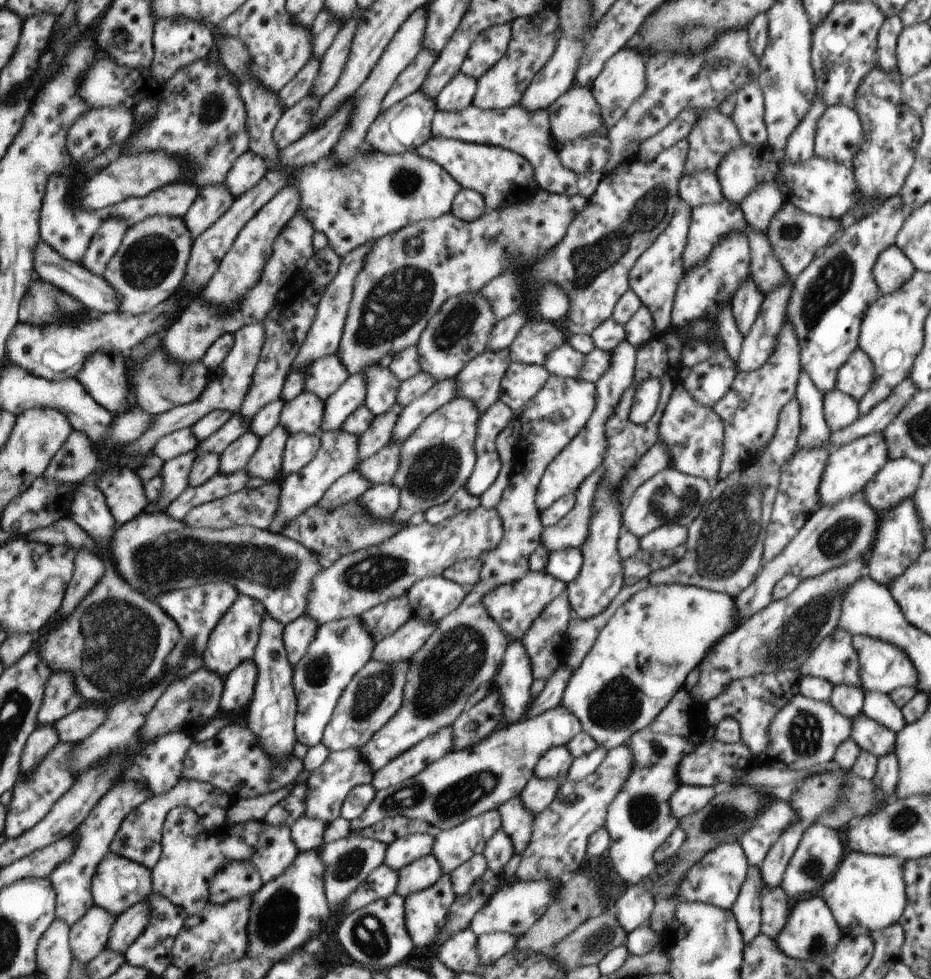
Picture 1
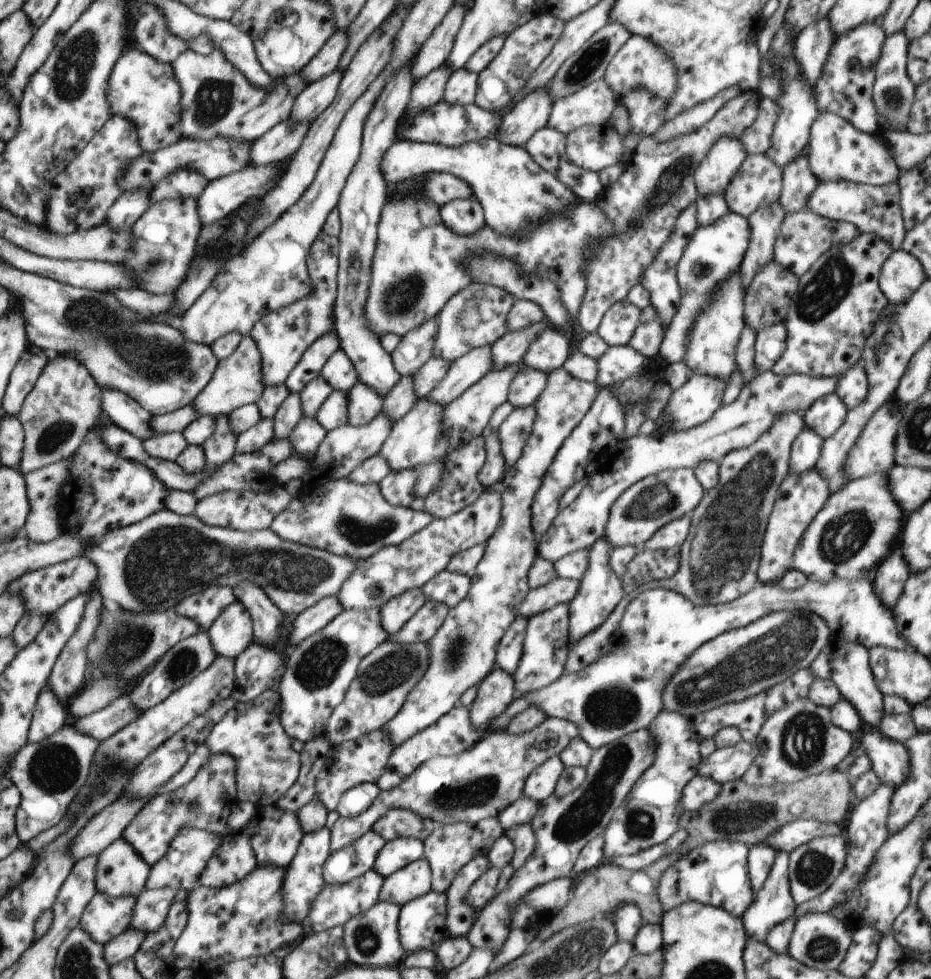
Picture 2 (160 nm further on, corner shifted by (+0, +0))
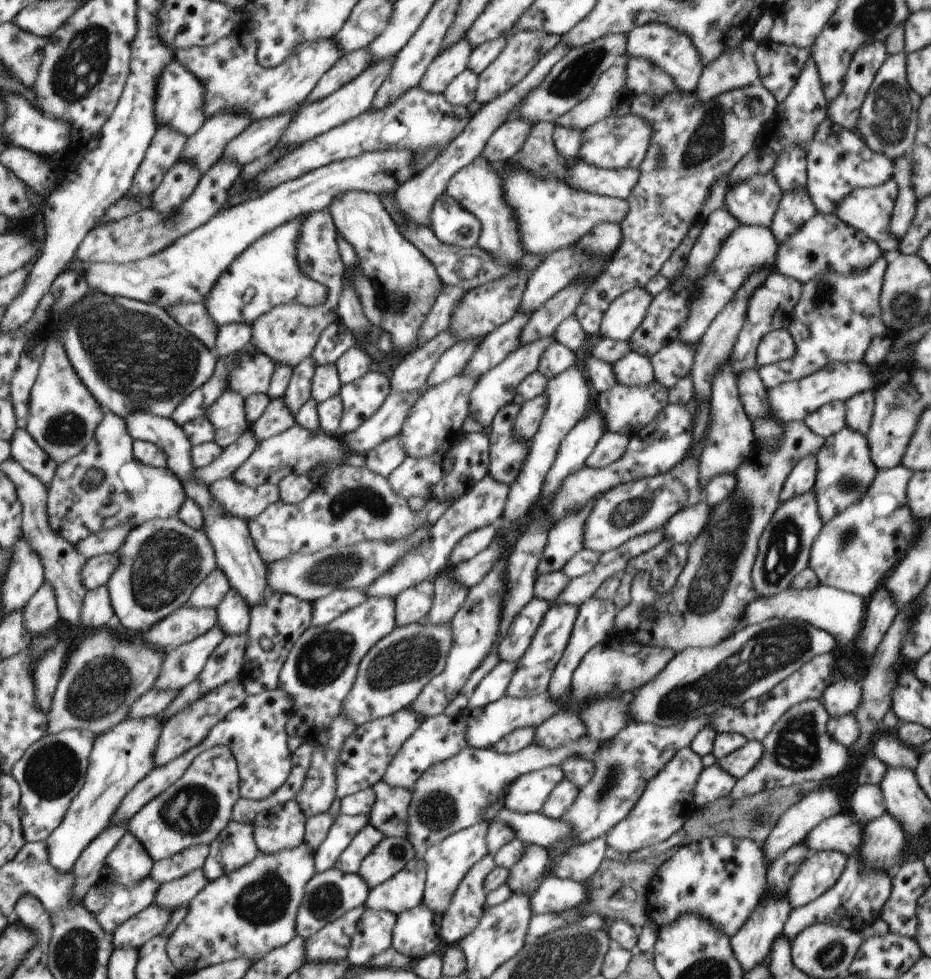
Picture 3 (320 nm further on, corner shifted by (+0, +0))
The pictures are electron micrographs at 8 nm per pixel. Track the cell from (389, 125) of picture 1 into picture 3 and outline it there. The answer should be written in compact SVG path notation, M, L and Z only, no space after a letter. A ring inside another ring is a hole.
M464 37L452 48L442 51L424 72L419 83L420 88L424 92L443 94L448 84L466 70L472 50L472 44Z

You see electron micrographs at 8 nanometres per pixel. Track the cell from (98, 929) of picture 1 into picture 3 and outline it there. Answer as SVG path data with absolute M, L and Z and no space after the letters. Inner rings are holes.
M150 876L130 886L94 885L82 902L99 920L104 932L114 933L116 928L152 905L152 900L160 888Z

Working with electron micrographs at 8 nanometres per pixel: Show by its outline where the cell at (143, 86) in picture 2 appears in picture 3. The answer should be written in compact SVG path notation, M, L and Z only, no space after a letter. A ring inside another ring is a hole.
M172 60L158 80L156 86L155 115L158 128L170 126L172 130L180 132L187 138L193 136L204 125L204 86L200 86L198 78L192 75L180 62Z

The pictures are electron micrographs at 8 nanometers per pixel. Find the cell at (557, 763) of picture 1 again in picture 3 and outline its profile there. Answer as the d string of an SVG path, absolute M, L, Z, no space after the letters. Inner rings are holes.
M548 766L520 775L508 788L504 807L518 813L540 813L550 792L564 778L561 766Z

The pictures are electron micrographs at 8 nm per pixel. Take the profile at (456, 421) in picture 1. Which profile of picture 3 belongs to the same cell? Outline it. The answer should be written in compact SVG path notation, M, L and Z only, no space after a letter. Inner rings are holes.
M552 335L548 336L548 338L542 338L542 340L536 340L536 342L532 342L532 344L519 346L502 360L498 366L492 368L492 370L488 370L485 374L482 374L476 380L474 390L470 392L470 400L468 400L468 417L474 418L484 430L486 430L486 426L491 426L496 414L502 407L513 401L518 384L520 384L526 376L537 370L544 350L555 341L554 335Z

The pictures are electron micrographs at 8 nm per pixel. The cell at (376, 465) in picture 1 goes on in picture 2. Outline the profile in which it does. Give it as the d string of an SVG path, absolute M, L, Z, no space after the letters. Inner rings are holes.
M426 397L417 398L412 410L402 420L393 424L379 453L388 462L391 471L398 472L398 470L413 468L418 464L438 462L446 456L448 436L444 434L442 412L444 412L442 404L430 402L430 400L426 400Z

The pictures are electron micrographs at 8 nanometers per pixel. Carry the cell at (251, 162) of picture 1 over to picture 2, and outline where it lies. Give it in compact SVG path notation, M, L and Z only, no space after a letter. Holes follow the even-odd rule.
M280 122L261 138L256 139L250 148L250 166L278 164L296 154L304 136L308 134L310 122Z

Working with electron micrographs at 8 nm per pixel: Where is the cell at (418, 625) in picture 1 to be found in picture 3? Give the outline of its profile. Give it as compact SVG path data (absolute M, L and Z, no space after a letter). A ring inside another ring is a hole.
M448 566L432 581L435 585L434 600L432 600L430 612L421 621L422 624L432 624L432 626L434 624L449 624L450 620L454 618L454 614L464 604L469 588L452 582L452 578L450 578L451 566Z

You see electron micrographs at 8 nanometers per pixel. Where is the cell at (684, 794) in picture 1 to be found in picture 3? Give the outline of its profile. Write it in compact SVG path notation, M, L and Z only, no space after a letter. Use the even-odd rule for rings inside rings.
M716 763L709 767L705 766L693 790L695 805L703 807L711 802L728 797L736 781L737 779L734 776L730 776L726 770L722 770Z

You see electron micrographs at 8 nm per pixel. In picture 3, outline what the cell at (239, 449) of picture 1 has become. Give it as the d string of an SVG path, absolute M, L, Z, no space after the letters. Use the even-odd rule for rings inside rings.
M274 398L262 416L249 429L258 442L262 442L289 430L296 425L294 414L288 410L283 398Z

